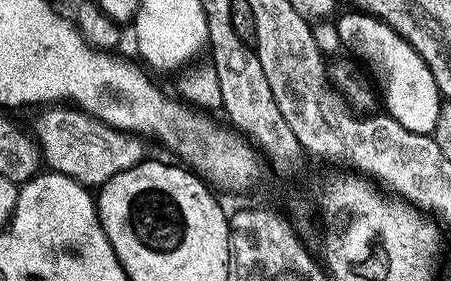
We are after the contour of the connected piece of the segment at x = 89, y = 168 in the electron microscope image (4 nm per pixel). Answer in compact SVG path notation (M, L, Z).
M51 107L35 121L33 136L46 168L88 187L102 187L117 175L143 164L147 149L138 136L123 133L74 107Z

